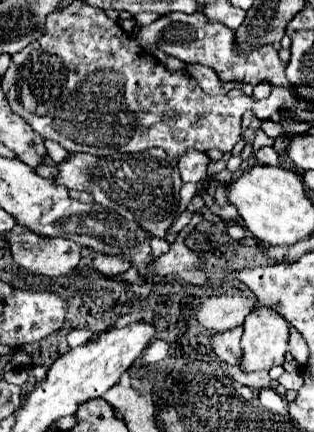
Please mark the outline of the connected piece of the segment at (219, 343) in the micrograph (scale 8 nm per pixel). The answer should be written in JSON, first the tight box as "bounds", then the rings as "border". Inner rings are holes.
{"bounds":[212,325,243,371],"border":[[[240,325],[236,329],[230,329],[230,331],[224,331],[224,333],[218,333],[212,337],[212,347],[214,347],[216,355],[240,371],[242,371],[242,367],[240,367],[240,357],[242,357],[240,355],[240,337],[242,334],[243,325]]]}

